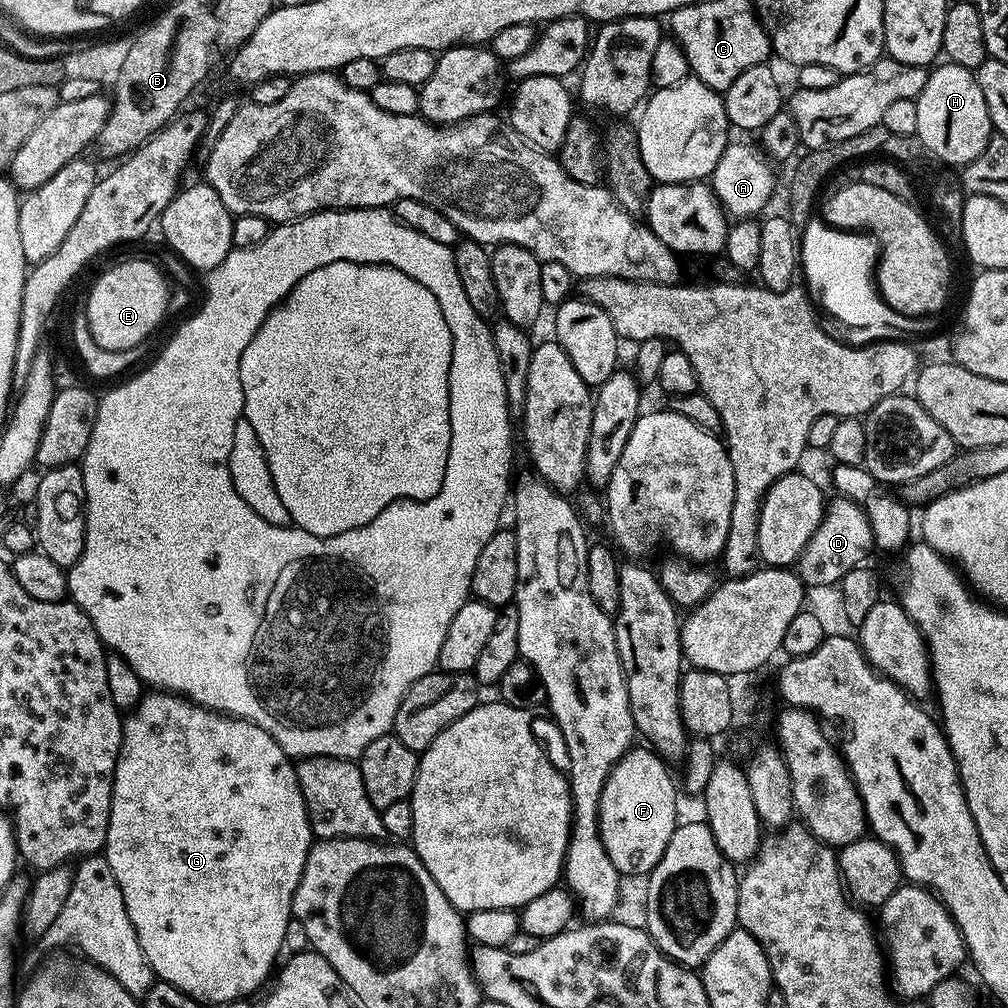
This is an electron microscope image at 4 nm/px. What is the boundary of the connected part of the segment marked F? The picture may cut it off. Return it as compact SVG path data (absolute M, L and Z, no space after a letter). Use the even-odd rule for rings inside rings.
M633 746L628 753L613 766L612 772L606 778L602 786L602 796L598 806L598 826L600 827L600 837L602 846L606 846L606 854L610 854L610 862L625 877L640 876L651 872L652 867L662 858L670 838L674 834L678 823L676 817L676 790L678 784L668 773L669 765L661 760L651 747Z

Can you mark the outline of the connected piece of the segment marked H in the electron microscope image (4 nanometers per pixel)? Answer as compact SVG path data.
M947 62L941 65L941 68L933 67L929 71L926 86L915 99L918 106L916 135L925 149L940 159L937 161L948 166L963 166L982 154L986 142L994 135L994 129L975 71Z

